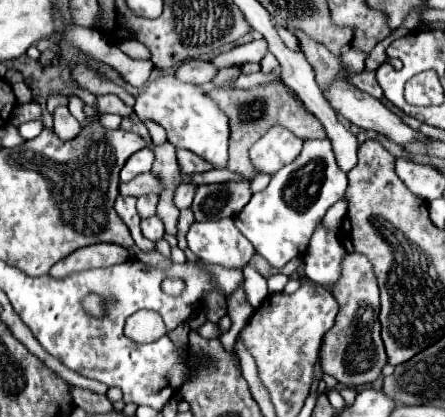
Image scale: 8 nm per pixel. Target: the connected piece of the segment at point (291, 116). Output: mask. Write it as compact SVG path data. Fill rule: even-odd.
M267 84L267 86L257 86L251 90L211 90L207 92L207 96L219 104L219 108L227 114L229 118L229 170L235 170L241 176L253 178L255 170L251 166L249 160L249 148L257 142L257 138L261 138L271 126L281 124L285 128L289 128L291 132L295 132L299 138L325 138L325 130L321 126L321 122L307 114L301 106L301 102L293 100L287 92L285 86L281 84Z

